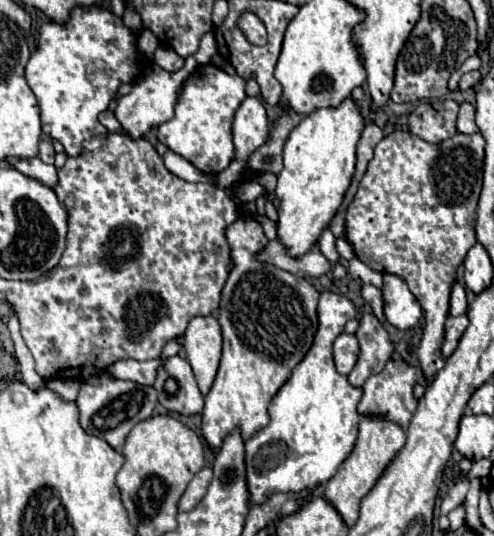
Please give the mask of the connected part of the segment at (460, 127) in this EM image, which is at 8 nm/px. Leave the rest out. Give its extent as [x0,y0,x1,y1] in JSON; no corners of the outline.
[457,102,477,134]

